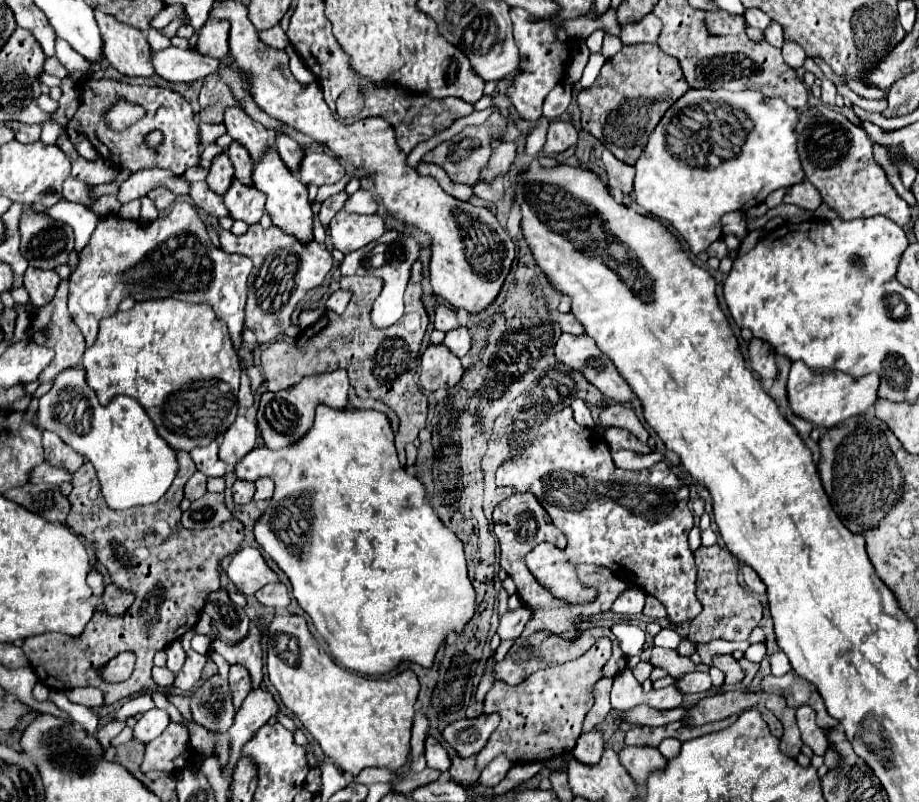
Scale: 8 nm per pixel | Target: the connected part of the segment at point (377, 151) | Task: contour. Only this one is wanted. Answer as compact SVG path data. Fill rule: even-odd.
M237 1L215 3L209 17L227 19L231 23L229 47L235 55L237 67L251 75L251 97L273 119L295 127L311 139L327 145L339 157L347 159L353 167L371 171L375 193L381 197L385 209L431 235L431 285L437 297L451 303L455 309L465 309L471 315L483 313L499 295L505 277L515 259L515 245L507 231L499 225L497 217L471 203L451 199L435 179L419 177L419 173L405 163L405 155L395 143L395 133L383 119L361 119L343 123L329 111L319 85L299 85L289 71L289 57L285 51L267 47L259 41L257 29L247 17L247 7Z

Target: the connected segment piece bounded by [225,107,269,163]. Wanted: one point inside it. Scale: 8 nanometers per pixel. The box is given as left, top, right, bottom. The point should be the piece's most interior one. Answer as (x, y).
(253, 136)

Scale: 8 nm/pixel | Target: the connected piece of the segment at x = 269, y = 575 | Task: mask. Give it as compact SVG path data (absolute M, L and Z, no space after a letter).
M255 547L237 551L227 567L227 577L243 595L255 595L267 583L277 583L277 573L265 563L263 555Z

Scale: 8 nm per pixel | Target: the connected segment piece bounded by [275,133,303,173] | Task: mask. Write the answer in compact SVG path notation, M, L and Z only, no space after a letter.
M281 133L275 137L275 147L277 151L281 151L283 163L291 169L291 173L295 173L295 167L299 167L299 159L303 157L303 149L299 147L299 143L293 141L289 135Z

